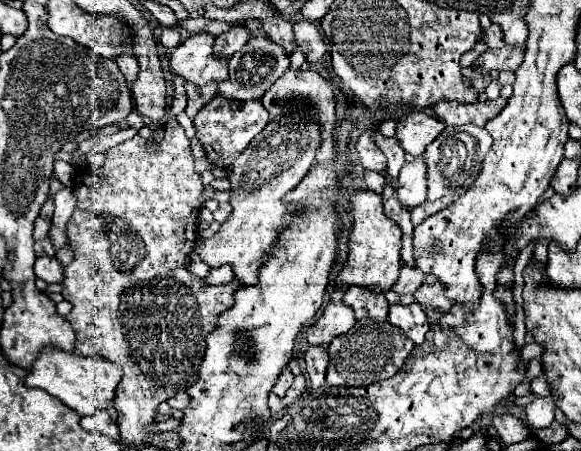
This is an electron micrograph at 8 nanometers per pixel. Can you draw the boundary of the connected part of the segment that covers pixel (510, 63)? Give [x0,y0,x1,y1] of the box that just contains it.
[474,46,524,76]

